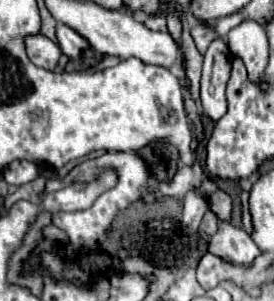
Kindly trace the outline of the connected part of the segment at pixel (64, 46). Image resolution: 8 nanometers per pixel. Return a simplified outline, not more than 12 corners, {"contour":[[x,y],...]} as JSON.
{"contour":[[58,23],[62,53],[80,59],[90,43],[78,31]]}

